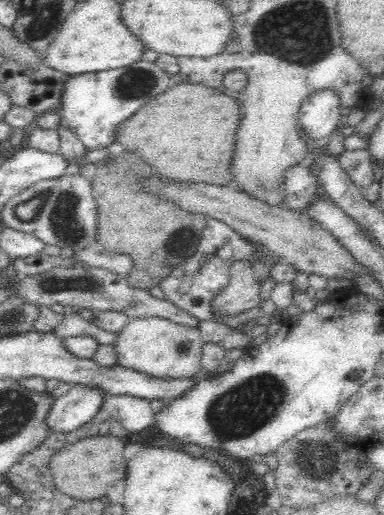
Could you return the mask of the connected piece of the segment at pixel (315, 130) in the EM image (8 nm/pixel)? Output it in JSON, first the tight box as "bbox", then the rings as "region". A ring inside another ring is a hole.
{"bbox":[299,88,340,140],"region":[[[332,88],[312,92],[302,102],[299,123],[313,140],[326,140],[340,124],[340,98]]]}

